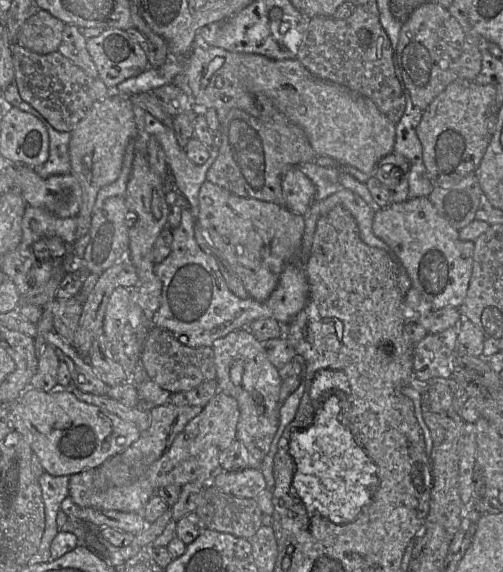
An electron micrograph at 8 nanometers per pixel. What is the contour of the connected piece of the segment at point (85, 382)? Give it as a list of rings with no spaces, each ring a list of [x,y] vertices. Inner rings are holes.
[[[54,330],[43,334],[46,344],[52,346],[60,361],[65,362],[71,374],[72,384],[79,390],[95,395],[107,395],[108,387],[96,374],[87,357],[80,355],[77,350],[61,338]]]

